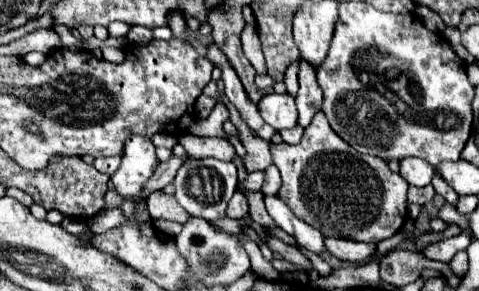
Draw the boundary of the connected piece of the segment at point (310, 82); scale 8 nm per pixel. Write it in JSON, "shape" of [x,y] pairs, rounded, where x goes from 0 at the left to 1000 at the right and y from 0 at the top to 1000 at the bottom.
{"shape":[[[626,206],[626,247],[622,247],[626,309],[618,330],[622,364],[622,419],[626,433],[643,433],[651,399],[672,378],[672,316],[660,289],[660,234],[643,220],[639,206]]]}

